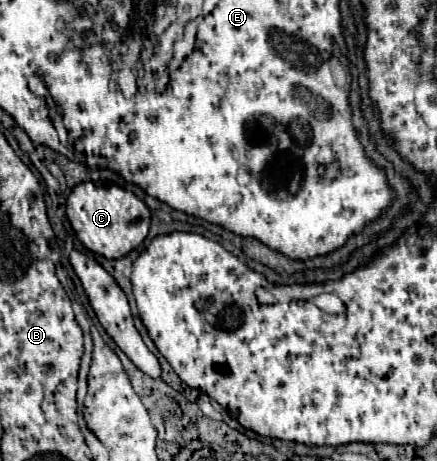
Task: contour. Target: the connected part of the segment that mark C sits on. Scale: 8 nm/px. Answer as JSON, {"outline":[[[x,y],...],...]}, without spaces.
{"outline":[[[79,183],[71,191],[67,199],[67,217],[79,241],[89,251],[103,255],[105,259],[121,259],[123,255],[137,249],[145,241],[151,223],[147,205],[131,191],[125,191],[117,185],[103,187],[97,183]]]}

